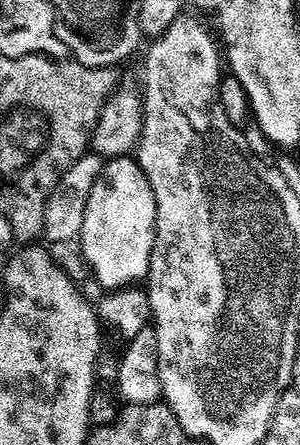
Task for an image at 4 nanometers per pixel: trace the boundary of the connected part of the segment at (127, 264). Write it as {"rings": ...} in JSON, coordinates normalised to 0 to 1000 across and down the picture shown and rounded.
{"rings":[[[433,351],[363,357],[320,396],[307,431],[293,431],[267,528],[273,571],[317,629],[353,643],[340,647],[403,647],[483,627],[513,555],[517,503],[520,449],[467,369]]]}

